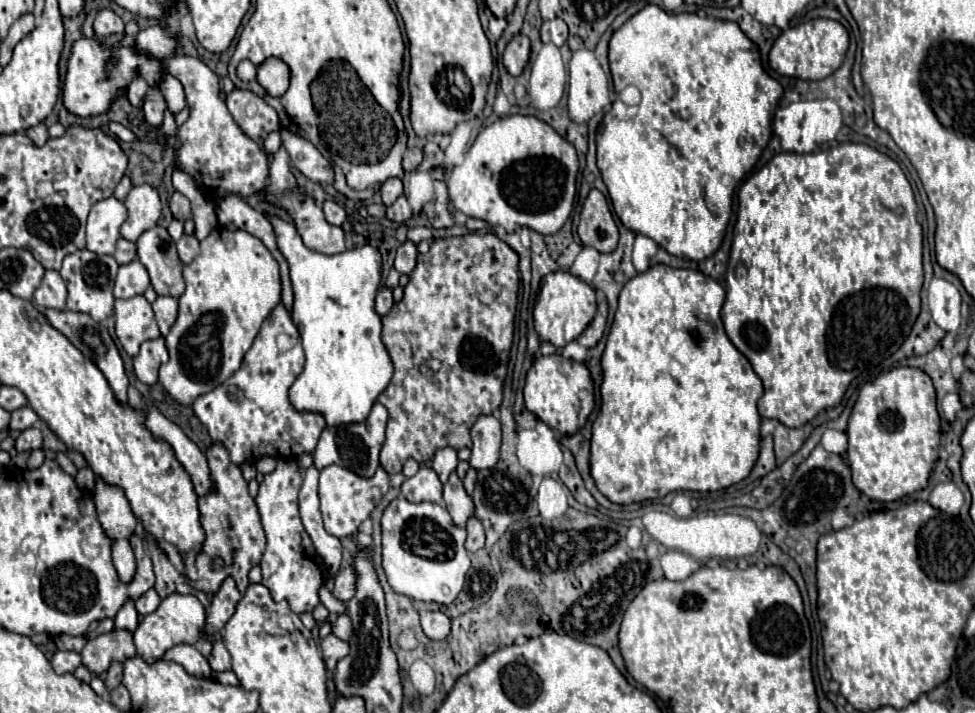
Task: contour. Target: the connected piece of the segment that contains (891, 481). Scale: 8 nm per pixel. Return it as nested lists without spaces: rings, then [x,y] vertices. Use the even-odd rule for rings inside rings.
[[[896,367],[860,389],[848,421],[848,463],[858,491],[876,501],[896,501],[926,489],[940,447],[940,415],[932,379],[914,367]]]

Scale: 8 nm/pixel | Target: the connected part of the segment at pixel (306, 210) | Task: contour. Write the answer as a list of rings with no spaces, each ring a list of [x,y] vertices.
[[[282,145],[270,159],[270,175],[268,175],[268,185],[264,187],[264,199],[280,209],[284,209],[290,217],[292,217],[292,223],[298,231],[298,235],[302,237],[304,245],[314,249],[314,251],[320,251],[320,253],[340,253],[344,251],[344,231],[340,227],[334,227],[330,225],[326,219],[324,219],[324,213],[322,209],[314,203],[312,197],[308,197],[296,183],[296,177],[292,175],[290,171],[290,159],[289,155]]]

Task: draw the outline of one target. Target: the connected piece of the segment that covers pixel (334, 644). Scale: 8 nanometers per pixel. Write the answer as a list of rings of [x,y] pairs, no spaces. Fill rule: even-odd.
[[[330,633],[326,639],[322,639],[322,655],[324,655],[324,663],[326,663],[328,671],[334,671],[336,663],[338,663],[344,655],[348,655],[348,651],[350,651],[350,645],[348,645],[346,641],[338,639],[338,637],[332,635],[332,633]]]

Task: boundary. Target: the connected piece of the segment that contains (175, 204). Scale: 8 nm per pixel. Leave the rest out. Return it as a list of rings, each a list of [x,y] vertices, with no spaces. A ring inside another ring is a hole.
[[[174,193],[170,199],[170,209],[176,219],[188,219],[190,217],[190,201],[182,193]]]

